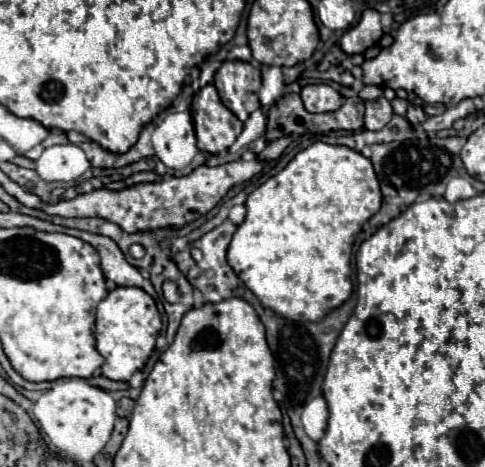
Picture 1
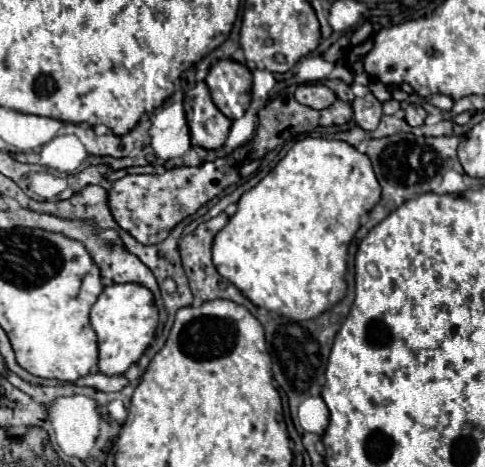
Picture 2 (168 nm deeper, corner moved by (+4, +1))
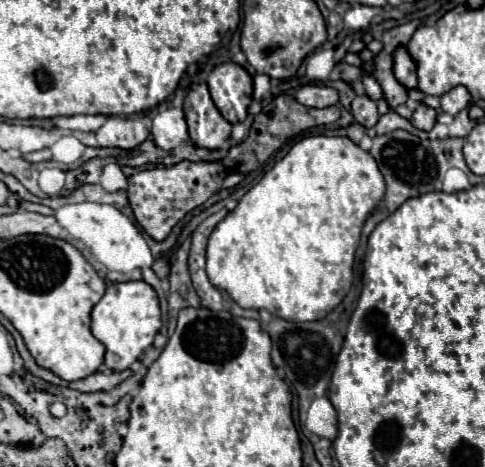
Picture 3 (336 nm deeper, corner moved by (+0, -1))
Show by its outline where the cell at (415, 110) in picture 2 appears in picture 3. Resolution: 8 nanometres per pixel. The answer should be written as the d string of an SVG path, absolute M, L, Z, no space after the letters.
M419 103L417 111L413 113L413 119L411 123L417 127L417 129L423 129L423 131L431 131L433 125L435 125L435 117L437 117L437 111L427 107L425 103Z

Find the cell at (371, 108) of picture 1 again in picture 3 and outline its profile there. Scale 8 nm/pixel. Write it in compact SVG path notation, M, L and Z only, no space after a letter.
M367 95L353 99L353 103L351 103L351 113L353 113L355 121L361 123L363 127L373 127L373 125L379 121L377 105L375 105L375 101L369 99Z

